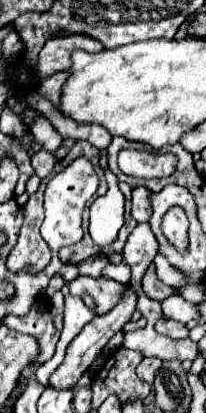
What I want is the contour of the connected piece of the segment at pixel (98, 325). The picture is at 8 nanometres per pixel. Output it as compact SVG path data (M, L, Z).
M130 288L130 290L126 290L124 298L122 298L108 314L94 316L94 318L82 328L82 332L70 342L70 346L68 346L68 350L66 350L64 362L62 362L62 364L54 370L54 374L50 376L50 386L54 386L54 388L74 388L76 382L78 382L78 378L80 378L80 376L90 368L90 364L100 356L100 352L102 352L102 348L108 344L108 340L110 340L116 332L120 332L122 326L132 318L134 310L136 310L136 294L134 294L134 290Z

